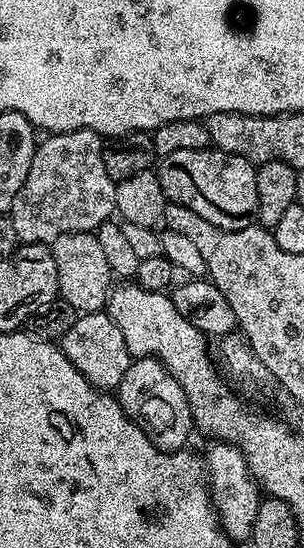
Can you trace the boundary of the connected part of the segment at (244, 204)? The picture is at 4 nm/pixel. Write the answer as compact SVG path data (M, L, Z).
M213 147L182 149L163 156L156 172L167 202L188 207L188 211L196 211L200 219L208 219L208 223L228 231L240 231L255 224L258 215L256 166L240 155Z

